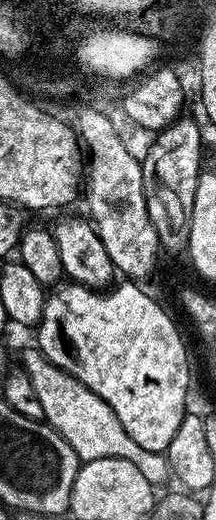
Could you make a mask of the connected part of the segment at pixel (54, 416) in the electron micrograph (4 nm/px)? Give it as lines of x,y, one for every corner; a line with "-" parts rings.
30,348
26,352
23,369
35,388
35,396
39,396
39,404
43,404
44,421
52,426
56,434
63,436
67,444
71,444
71,448
82,462
122,458
131,460
131,464
135,464
135,468
139,468
139,472
143,472
143,476
147,476
147,480
155,488
161,488
165,481
170,481
168,457
164,453
156,454
147,448
139,448
139,444
135,444
135,440
127,436
127,428
119,424
119,416
115,416
107,400
95,396
91,388
87,388
55,364
48,362
36,348

